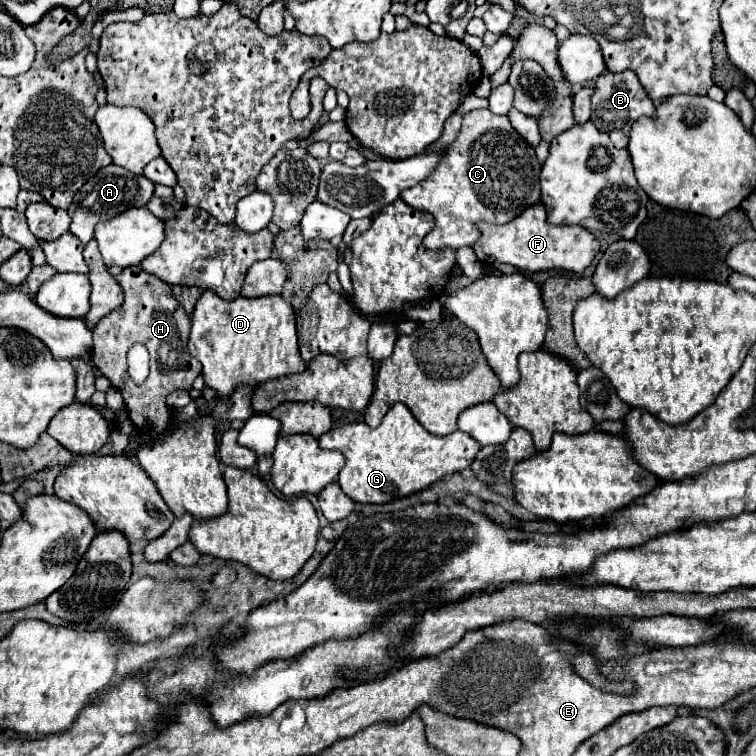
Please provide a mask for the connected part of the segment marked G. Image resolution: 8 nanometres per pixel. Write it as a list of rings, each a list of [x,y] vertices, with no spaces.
[[[396,402],[378,428],[370,428],[364,422],[338,426],[326,432],[326,436],[320,436],[320,448],[340,450],[344,454],[346,466],[338,474],[338,484],[346,496],[364,504],[386,504],[468,468],[480,444],[460,430],[448,436],[434,436],[422,428],[402,402]]]

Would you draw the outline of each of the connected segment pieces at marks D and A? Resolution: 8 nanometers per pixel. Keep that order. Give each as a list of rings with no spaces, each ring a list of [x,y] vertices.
[[[206,290],[194,312],[188,340],[190,354],[202,364],[202,378],[206,386],[216,390],[218,400],[228,400],[238,386],[256,386],[272,378],[290,376],[306,368],[296,336],[294,308],[282,296],[222,300]]]
[[[116,164],[104,166],[96,172],[94,178],[90,178],[90,182],[86,182],[80,192],[74,196],[74,202],[68,208],[68,214],[72,218],[70,224],[70,232],[82,242],[90,242],[94,238],[94,226],[102,220],[110,220],[122,212],[126,212],[128,208],[134,206],[146,206],[148,200],[154,196],[154,184],[150,180],[146,180],[146,176],[136,176]]]

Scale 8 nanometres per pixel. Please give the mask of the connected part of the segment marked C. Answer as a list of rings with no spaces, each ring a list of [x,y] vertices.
[[[470,110],[462,118],[462,128],[456,136],[456,140],[446,148],[446,156],[442,156],[442,164],[430,174],[430,178],[422,180],[422,184],[416,184],[414,188],[402,190],[402,200],[410,204],[416,210],[426,210],[434,216],[436,224],[430,230],[430,234],[424,238],[426,248],[462,248],[472,246],[481,233],[476,228],[476,222],[510,222],[520,212],[536,202],[540,202],[540,188],[538,188],[538,176],[540,176],[540,162],[536,158],[536,152],[526,140],[512,128],[508,116],[496,116],[490,110]]]

